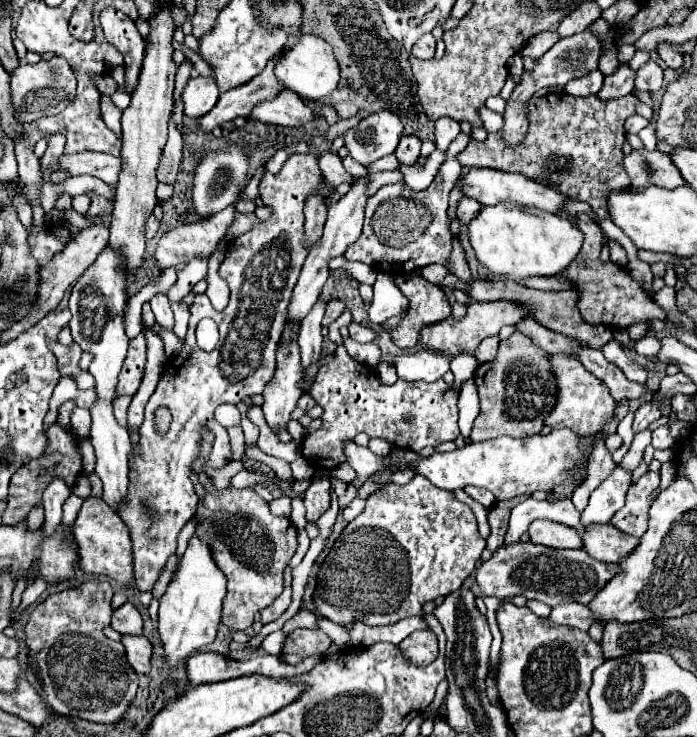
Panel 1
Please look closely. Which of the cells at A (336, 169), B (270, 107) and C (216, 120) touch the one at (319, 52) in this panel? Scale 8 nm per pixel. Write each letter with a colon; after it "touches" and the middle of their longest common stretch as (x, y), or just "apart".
A: apart
B: touches (292, 90)
C: touches (276, 76)

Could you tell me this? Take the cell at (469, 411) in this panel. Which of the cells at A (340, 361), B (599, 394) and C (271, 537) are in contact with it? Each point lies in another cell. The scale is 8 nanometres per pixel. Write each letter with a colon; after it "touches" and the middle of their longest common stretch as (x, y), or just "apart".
A: touches (457, 412)
B: apart
C: apart

